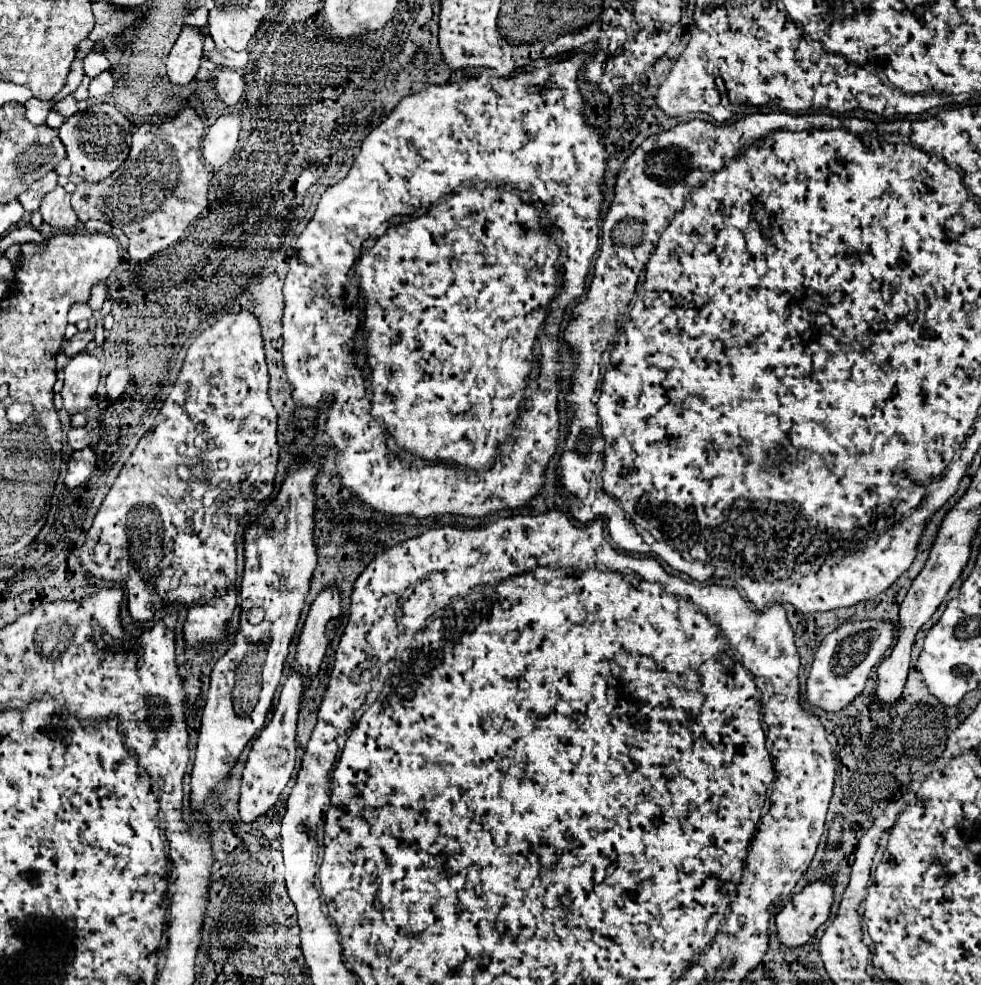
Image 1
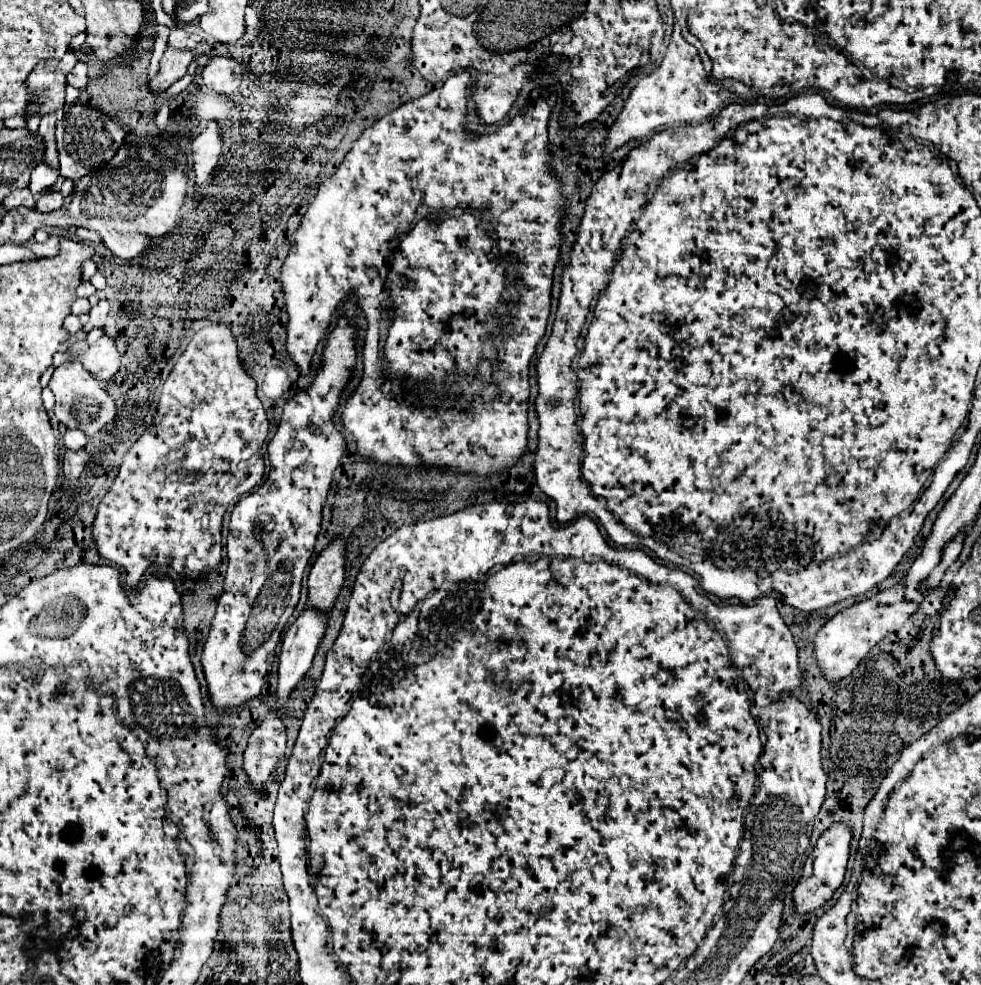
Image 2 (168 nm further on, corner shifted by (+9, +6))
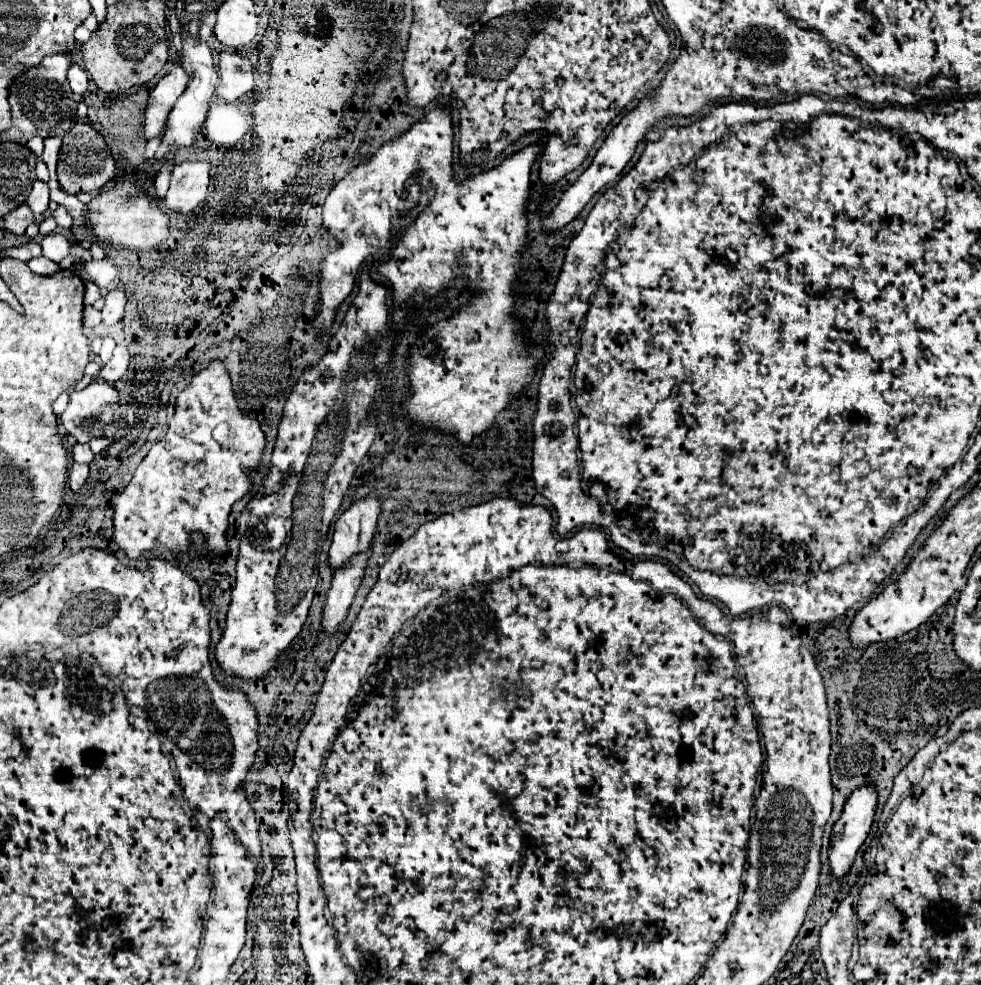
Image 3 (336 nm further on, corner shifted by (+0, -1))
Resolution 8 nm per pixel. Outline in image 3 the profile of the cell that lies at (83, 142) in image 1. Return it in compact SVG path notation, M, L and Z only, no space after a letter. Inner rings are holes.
M74 124L72 130L62 138L58 154L58 184L68 194L94 192L110 182L116 174L116 160L106 148L104 138L90 124Z

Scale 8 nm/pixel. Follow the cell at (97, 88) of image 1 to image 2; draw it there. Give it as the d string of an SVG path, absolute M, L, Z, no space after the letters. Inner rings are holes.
M79 63L75 65L75 69L69 73L67 83L77 87L77 89L85 89L89 83L89 75L87 75L87 63Z

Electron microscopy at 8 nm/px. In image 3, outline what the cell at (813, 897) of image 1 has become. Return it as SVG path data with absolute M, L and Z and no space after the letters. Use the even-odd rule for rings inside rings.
M874 784L856 788L844 804L844 812L834 824L830 844L830 868L832 876L842 878L848 874L858 848L864 844L870 824L876 814L878 790Z

